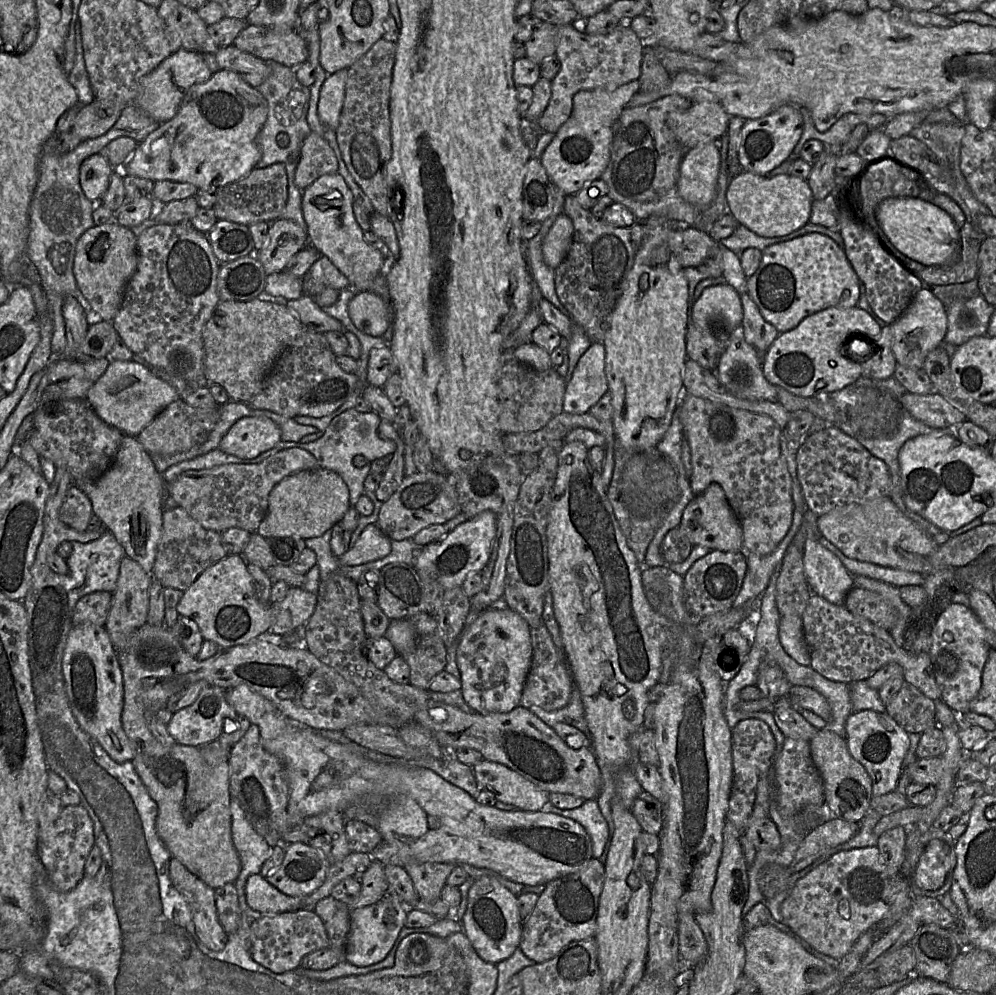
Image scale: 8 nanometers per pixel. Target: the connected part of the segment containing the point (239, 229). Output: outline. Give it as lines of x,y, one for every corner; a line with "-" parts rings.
218,220
207,237
220,264
255,254
253,238
247,225

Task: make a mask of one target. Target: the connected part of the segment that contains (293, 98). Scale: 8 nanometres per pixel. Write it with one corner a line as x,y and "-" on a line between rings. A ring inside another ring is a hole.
265,61
270,73
265,81
256,89
263,95
268,104
267,119
257,135
256,143
261,151
261,158
255,168
266,168
273,164
283,164
287,176
287,202
281,218
292,220
306,230
302,211
303,190
294,182
295,170
300,156
304,139
311,133
306,120
309,108
310,88
303,86
296,77
295,71
275,61
-
285,133
289,137
289,144
281,147
277,144
277,136

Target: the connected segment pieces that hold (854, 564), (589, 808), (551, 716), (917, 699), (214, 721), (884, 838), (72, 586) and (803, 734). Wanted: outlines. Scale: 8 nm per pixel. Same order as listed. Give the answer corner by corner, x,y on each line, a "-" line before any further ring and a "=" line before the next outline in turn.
824,536
819,538
819,542
828,550
833,552
845,565
847,570
852,575
861,575
877,579
898,588
906,585
922,585
925,580
925,575
917,572
909,572
896,568
883,567
870,562
862,562
844,555
835,545
833,545
=
596,799
585,800
580,807
574,809
560,809
548,803
541,811
551,812
581,824
591,838
593,857
600,858
608,838
609,827
=
573,684
571,697
566,706
553,711
546,711
543,708
539,706
534,706
534,705
530,706
528,709
530,712
535,714
537,717
539,717
544,723
546,723
547,725
551,727
555,723
561,722
561,723
572,725
576,727
577,729
581,730
589,738
589,747
590,747
590,731
585,719
585,710
584,710
583,702
581,699
581,694
580,694
579,688
575,684
=
907,681
887,704
886,713
908,733
923,733
937,726
935,701
=
209,686
202,690
196,700
189,706
173,714
170,722
167,724
168,733
181,745
200,747
219,738
224,729
224,721
229,718
235,720
237,712
227,700
227,690
218,686
=
902,826
894,827
879,836
877,847
890,877
898,875
905,860
906,838
906,828
=
109,530
91,542
72,541
72,552
66,559
68,571
66,574
56,573
55,576
55,582
60,584
67,594
70,611
74,611
78,600
86,594
95,591
112,593
116,588
120,563
124,557
126,557
124,548
=
788,697
778,698
772,713
778,728
786,737
810,742
818,731
793,707

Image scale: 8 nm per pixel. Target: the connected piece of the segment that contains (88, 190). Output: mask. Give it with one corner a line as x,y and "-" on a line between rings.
102,153
86,158
79,172
79,182
84,195
96,205
99,204
114,168

